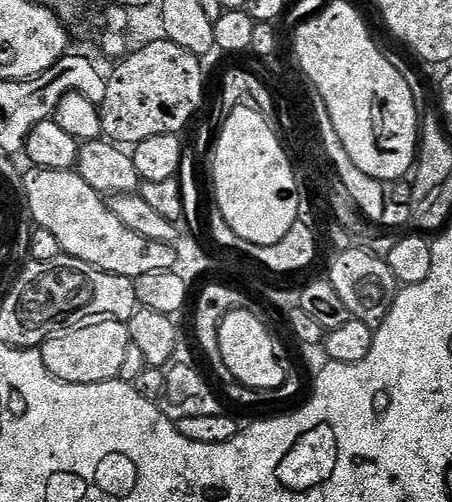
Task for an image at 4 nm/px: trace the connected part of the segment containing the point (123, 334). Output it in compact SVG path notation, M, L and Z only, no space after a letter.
M96 319L79 327L69 327L63 333L53 333L39 346L39 351L50 375L66 383L85 385L117 380L125 362L126 347L130 343L132 337L125 322Z

